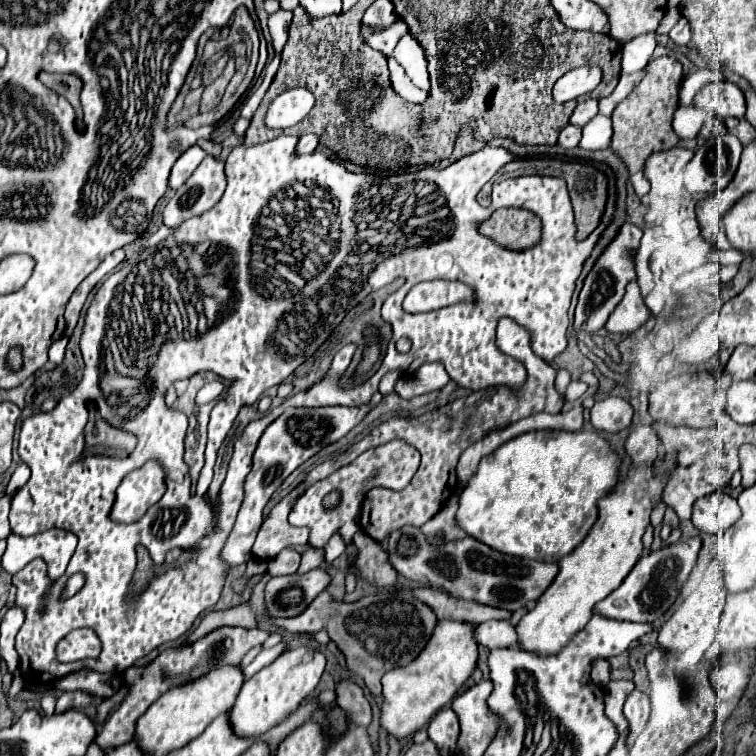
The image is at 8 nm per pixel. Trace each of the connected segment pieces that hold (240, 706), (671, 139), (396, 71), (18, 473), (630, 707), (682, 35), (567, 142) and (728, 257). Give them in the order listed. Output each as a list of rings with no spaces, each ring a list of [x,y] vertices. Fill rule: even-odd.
[[[298,647],[284,651],[272,665],[258,671],[252,679],[244,681],[234,707],[230,709],[230,727],[238,737],[260,737],[268,729],[280,725],[290,713],[298,709],[298,705],[316,689],[326,659],[320,651],[310,647]]]
[[[658,57],[648,63],[646,71],[648,73],[642,83],[624,101],[620,101],[612,113],[612,151],[624,161],[630,175],[642,171],[650,153],[672,149],[680,141],[672,129],[672,119],[674,111],[678,109],[682,63],[674,57]]]
[[[388,57],[388,61],[390,61],[390,63],[388,63],[390,81],[392,81],[392,87],[396,89],[396,93],[398,93],[402,99],[410,101],[410,103],[424,103],[426,97],[428,97],[428,93],[422,91],[422,89],[418,89],[416,85],[412,85],[412,81],[410,81],[410,77],[406,75],[404,67],[402,67],[400,63],[396,63],[394,57]]]
[[[21,464],[12,474],[11,479],[6,487],[6,494],[14,496],[16,491],[22,488],[30,478],[31,471],[26,464]]]
[[[634,689],[626,703],[624,703],[624,717],[628,721],[628,735],[626,735],[626,747],[632,747],[636,737],[642,733],[642,729],[648,723],[650,717],[650,697],[638,689]]]
[[[680,17],[680,21],[672,27],[670,39],[672,39],[676,45],[690,45],[690,41],[692,41],[692,31],[690,31],[690,23],[688,23],[684,17]]]
[[[566,125],[562,131],[560,131],[560,137],[558,137],[558,145],[564,147],[564,149],[574,149],[578,145],[582,137],[582,129],[580,127],[574,127],[574,125]]]
[[[728,249],[728,251],[718,251],[718,263],[720,265],[738,265],[744,259],[742,253],[736,253],[736,249]]]

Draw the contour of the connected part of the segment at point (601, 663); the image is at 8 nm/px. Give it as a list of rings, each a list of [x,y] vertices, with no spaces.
[[[596,659],[592,663],[590,677],[596,685],[608,685],[608,681],[610,681],[610,663],[606,659]]]

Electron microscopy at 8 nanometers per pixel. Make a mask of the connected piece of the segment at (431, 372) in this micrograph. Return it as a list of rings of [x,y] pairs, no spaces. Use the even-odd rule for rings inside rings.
[[[426,363],[412,377],[404,377],[396,383],[396,393],[400,397],[424,395],[430,389],[442,389],[448,383],[448,375],[440,363]]]

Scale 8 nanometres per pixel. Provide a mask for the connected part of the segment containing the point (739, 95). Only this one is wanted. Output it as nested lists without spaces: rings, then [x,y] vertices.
[[[732,81],[708,83],[694,97],[694,107],[714,113],[718,119],[728,117],[744,117],[746,113],[746,97],[740,87]]]

